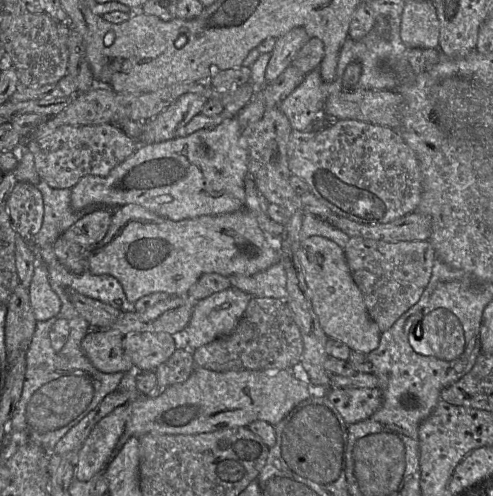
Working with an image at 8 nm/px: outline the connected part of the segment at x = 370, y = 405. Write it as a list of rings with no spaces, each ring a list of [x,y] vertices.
[[[379,387],[335,388],[326,391],[328,399],[349,425],[369,418],[382,405],[383,397]]]

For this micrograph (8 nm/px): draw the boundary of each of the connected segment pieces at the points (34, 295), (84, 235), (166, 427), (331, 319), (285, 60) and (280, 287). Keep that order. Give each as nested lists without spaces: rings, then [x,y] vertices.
[[[53,246],[38,248],[38,263],[29,287],[30,306],[37,321],[46,321],[56,316],[61,309],[61,301],[52,290],[47,266],[57,260]]]
[[[96,207],[81,213],[83,215],[62,235],[69,241],[89,249],[105,237],[111,224],[113,210]]]
[[[195,366],[186,381],[168,385],[158,396],[148,397],[137,389],[138,372],[135,369],[123,372],[116,389],[128,394],[129,416],[114,453],[130,437],[141,437],[147,433],[198,434],[226,427],[248,426],[256,420],[275,425],[314,392],[308,380],[296,369],[216,372]]]
[[[311,236],[300,242],[298,258],[313,310],[327,336],[344,342],[352,350],[366,354],[375,350],[382,332],[368,315],[362,292],[351,275],[344,250],[325,237]]]
[[[302,27],[293,28],[276,39],[265,71],[266,83],[272,83],[285,71],[309,39],[310,36]]]
[[[281,260],[268,269],[253,275],[227,276],[231,286],[251,297],[270,297],[286,301],[286,274]]]

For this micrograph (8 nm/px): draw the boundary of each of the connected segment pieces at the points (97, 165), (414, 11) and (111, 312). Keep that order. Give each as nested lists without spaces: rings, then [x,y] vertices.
[[[64,125],[39,138],[27,138],[18,146],[34,156],[40,180],[55,189],[71,189],[86,175],[106,176],[138,149],[137,141],[128,137],[117,125]]]
[[[433,1],[406,2],[400,37],[409,48],[438,48],[440,25]]]
[[[66,289],[66,295],[91,328],[109,328],[122,313],[121,309],[84,296],[74,289]]]

